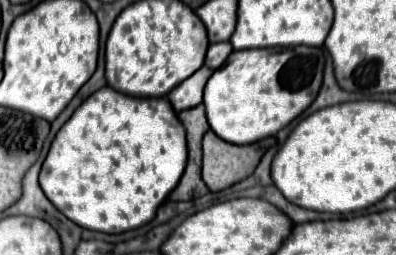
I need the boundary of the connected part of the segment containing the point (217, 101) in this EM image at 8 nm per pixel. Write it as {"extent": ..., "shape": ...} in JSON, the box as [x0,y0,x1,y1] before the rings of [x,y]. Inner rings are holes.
{"extent":[204,46,322,144],"shape":[[[312,46],[232,52],[204,88],[208,124],[230,144],[254,144],[274,136],[314,102],[322,86],[322,70],[322,50]]]}

